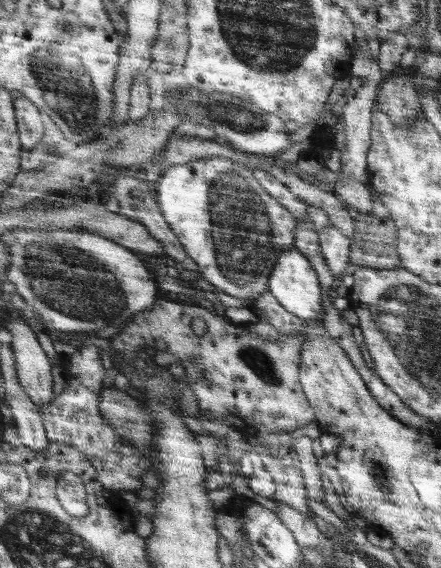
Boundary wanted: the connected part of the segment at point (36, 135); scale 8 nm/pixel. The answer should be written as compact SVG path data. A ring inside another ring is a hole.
M27 97L16 99L19 129L22 133L24 149L35 149L45 137L43 113L41 109Z

